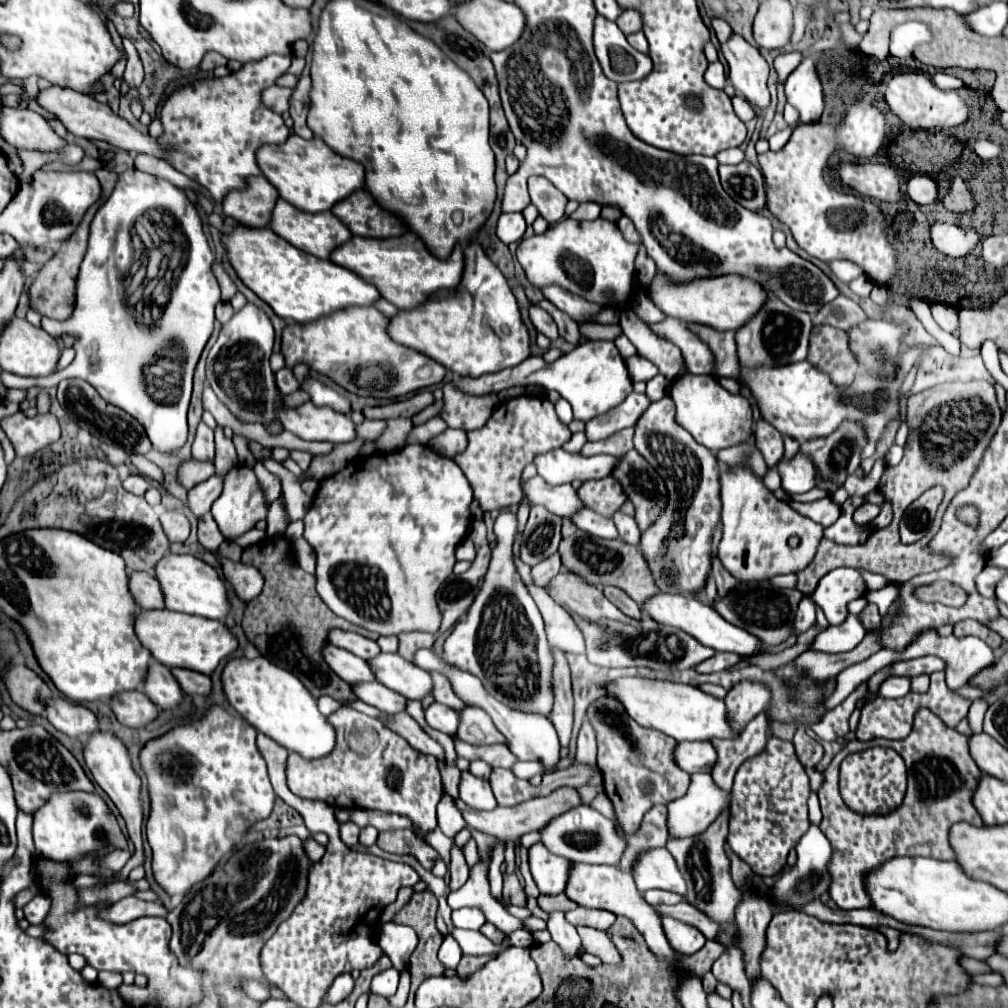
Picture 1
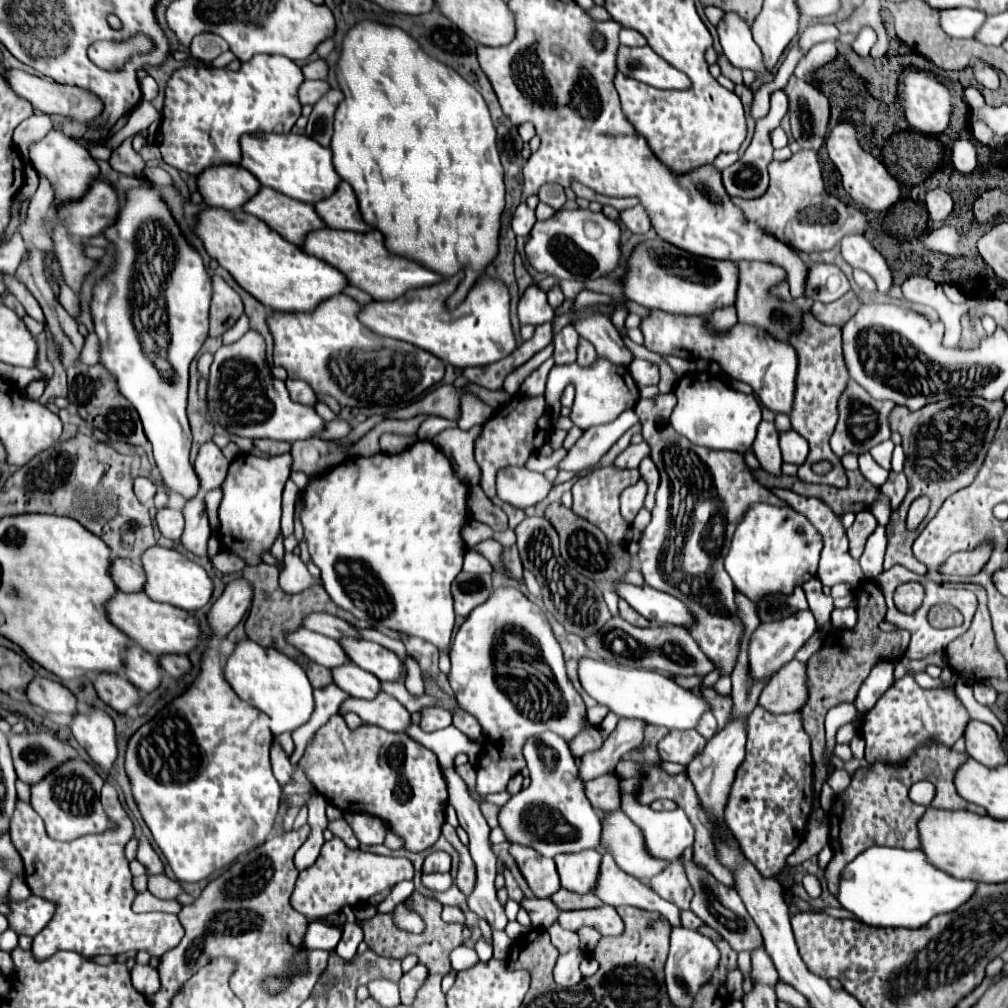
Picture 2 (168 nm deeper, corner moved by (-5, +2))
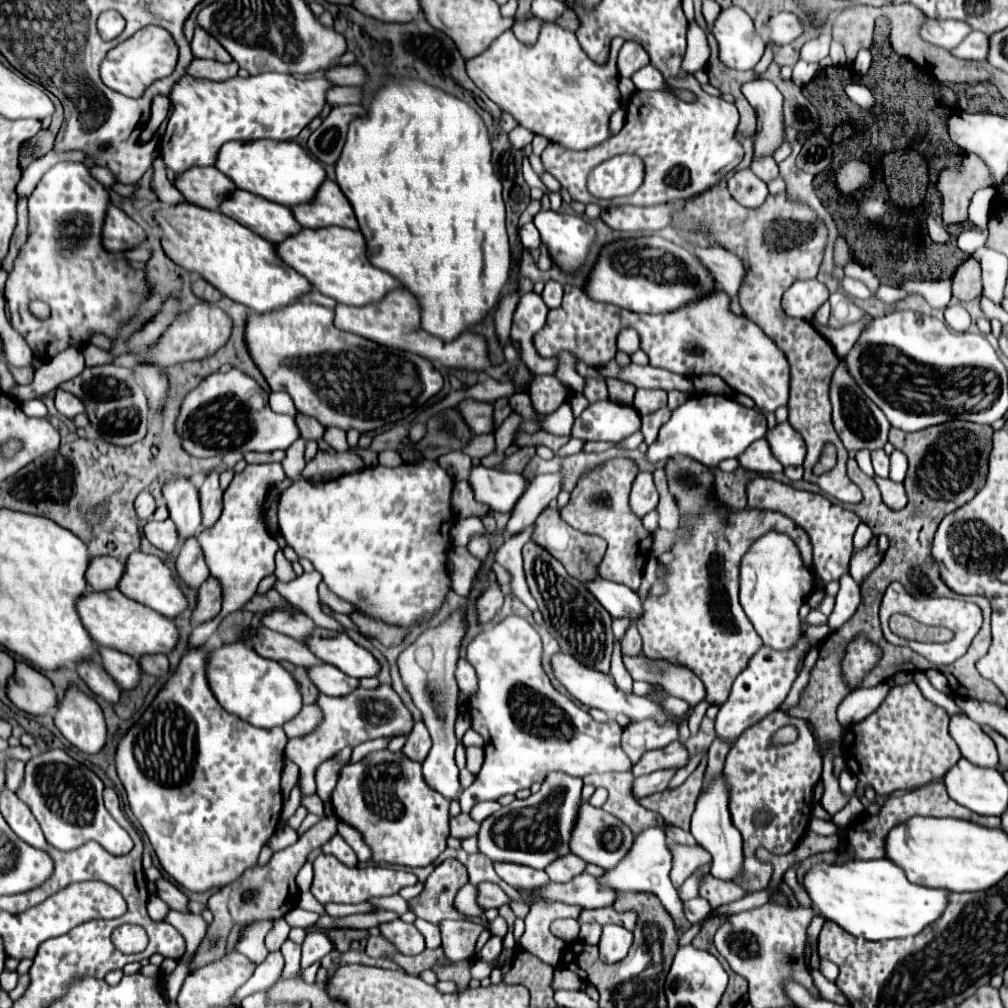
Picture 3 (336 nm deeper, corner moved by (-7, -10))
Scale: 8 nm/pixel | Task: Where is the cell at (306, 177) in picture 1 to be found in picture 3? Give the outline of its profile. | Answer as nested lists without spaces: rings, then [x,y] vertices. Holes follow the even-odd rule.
[[[293,140],[227,142],[225,146],[221,146],[221,154],[217,156],[215,168],[219,168],[229,180],[233,180],[237,188],[283,206],[295,206],[313,200],[319,184],[325,180],[325,170],[321,168],[321,164]]]

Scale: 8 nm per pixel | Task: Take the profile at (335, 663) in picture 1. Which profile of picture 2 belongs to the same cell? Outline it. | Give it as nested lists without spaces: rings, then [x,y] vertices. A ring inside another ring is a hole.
[[[297,630],[287,638],[295,648],[299,648],[305,656],[309,656],[313,662],[327,666],[327,668],[337,668],[343,664],[349,664],[347,652],[339,642],[333,638],[315,634],[311,630]]]

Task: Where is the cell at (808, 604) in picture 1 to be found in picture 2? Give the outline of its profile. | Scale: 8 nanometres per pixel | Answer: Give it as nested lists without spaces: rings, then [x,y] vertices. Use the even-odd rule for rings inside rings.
[[[811,610],[797,612],[785,620],[779,620],[779,622],[761,624],[755,630],[751,644],[749,644],[749,666],[751,666],[753,682],[757,682],[761,678],[771,678],[783,664],[793,660],[795,652],[809,640],[809,636],[813,632],[815,632],[815,618],[813,618]]]

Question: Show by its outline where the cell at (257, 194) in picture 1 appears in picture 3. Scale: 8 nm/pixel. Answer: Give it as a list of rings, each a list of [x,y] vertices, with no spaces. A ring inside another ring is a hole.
[[[193,166],[193,170],[185,170],[185,174],[175,176],[175,188],[187,202],[219,210],[221,200],[235,190],[235,184],[215,166]]]

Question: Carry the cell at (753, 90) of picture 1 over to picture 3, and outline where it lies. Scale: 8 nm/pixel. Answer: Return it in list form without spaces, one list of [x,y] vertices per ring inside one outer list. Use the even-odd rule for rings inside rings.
[[[739,6],[721,10],[711,26],[711,34],[719,44],[719,60],[727,68],[751,70],[765,52],[765,44],[755,32],[753,20]]]

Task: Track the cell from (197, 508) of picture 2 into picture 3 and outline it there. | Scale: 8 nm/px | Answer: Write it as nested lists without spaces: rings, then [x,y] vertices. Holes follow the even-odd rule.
[[[195,538],[185,540],[185,544],[181,546],[181,550],[177,554],[175,568],[177,568],[179,580],[185,586],[189,586],[191,590],[197,590],[201,586],[201,582],[205,582],[205,578],[209,578],[209,568],[203,560],[201,548]]]

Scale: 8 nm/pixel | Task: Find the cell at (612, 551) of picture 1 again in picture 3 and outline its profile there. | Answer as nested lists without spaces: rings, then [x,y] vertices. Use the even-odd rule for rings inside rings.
[[[545,508],[541,512],[541,516],[535,522],[531,540],[537,542],[541,548],[549,550],[549,554],[553,558],[557,558],[565,566],[565,570],[569,572],[569,576],[573,576],[573,578],[577,578],[581,582],[587,582],[587,580],[597,578],[597,566],[599,566],[599,562],[601,562],[601,558],[605,554],[605,548],[607,548],[607,542],[603,538],[577,532],[569,524],[565,524],[561,520],[561,516],[557,514],[555,508]]]

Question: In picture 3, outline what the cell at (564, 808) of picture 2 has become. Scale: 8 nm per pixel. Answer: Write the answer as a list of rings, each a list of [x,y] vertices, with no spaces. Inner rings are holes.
[[[551,772],[537,794],[525,800],[513,800],[481,822],[477,834],[479,852],[497,862],[525,864],[543,870],[555,858],[569,854],[569,838],[581,804],[583,780],[563,772]]]

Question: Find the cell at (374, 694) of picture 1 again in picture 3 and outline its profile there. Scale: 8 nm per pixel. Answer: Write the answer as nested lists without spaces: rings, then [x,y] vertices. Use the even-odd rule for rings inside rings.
[[[331,664],[313,666],[313,670],[307,670],[307,674],[309,674],[309,680],[317,686],[317,690],[327,696],[349,694],[351,690],[355,690],[359,686],[357,678],[347,676],[345,672],[341,672],[339,668],[331,666]]]

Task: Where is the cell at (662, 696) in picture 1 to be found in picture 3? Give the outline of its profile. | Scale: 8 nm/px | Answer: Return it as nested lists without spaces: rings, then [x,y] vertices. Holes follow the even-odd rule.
[[[557,652],[557,654],[551,656],[551,668],[553,668],[555,678],[561,682],[561,686],[565,686],[565,690],[567,690],[573,698],[577,698],[583,706],[587,706],[587,708],[599,708],[599,710],[603,710],[603,712],[607,712],[607,714],[619,714],[619,712],[623,712],[623,714],[627,714],[629,718],[633,718],[633,720],[637,720],[637,722],[639,722],[639,720],[645,720],[645,718],[653,718],[653,720],[657,720],[657,722],[665,722],[665,720],[671,716],[669,712],[663,710],[661,704],[655,704],[655,702],[651,702],[651,700],[647,700],[647,698],[643,698],[643,696],[635,696],[635,694],[625,696],[625,694],[615,686],[615,682],[613,682],[611,676],[601,674],[601,672],[597,672],[597,670],[591,670],[591,668],[583,666],[581,662],[577,662],[573,656],[569,656],[569,654],[565,654],[565,652]]]

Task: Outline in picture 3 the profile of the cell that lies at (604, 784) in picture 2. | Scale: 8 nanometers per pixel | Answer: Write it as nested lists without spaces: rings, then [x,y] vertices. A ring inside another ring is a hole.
[[[657,770],[653,774],[647,774],[647,776],[641,776],[641,778],[635,778],[635,784],[633,784],[633,794],[637,798],[643,798],[643,796],[649,796],[653,792],[663,792],[671,778],[673,778],[675,770]]]

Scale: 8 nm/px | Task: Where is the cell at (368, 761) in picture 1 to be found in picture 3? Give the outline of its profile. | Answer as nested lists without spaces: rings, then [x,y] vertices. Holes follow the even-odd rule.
[[[387,750],[373,752],[359,764],[343,768],[331,802],[335,816],[363,834],[363,840],[371,850],[373,862],[427,866],[445,850],[445,840],[449,836],[449,800],[439,792],[431,790],[421,774],[421,764],[405,758],[401,752],[395,752],[393,756]]]

